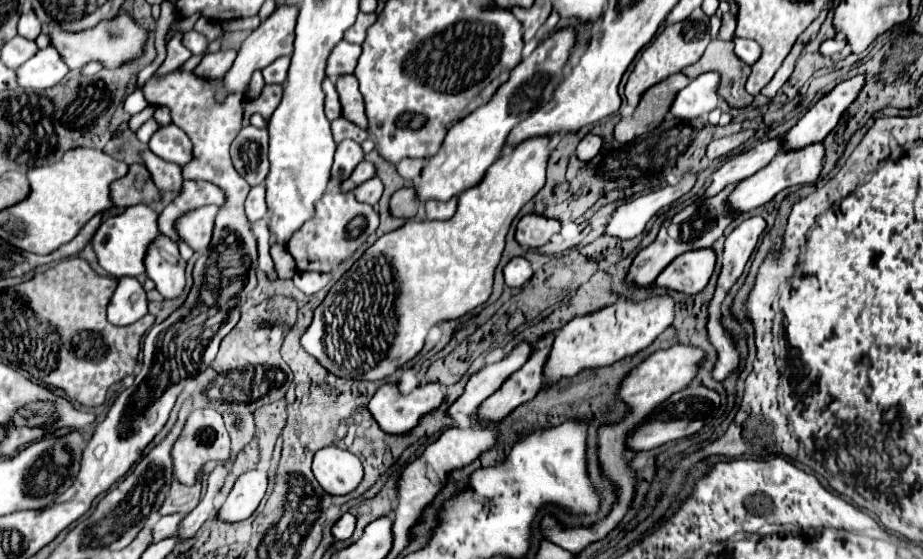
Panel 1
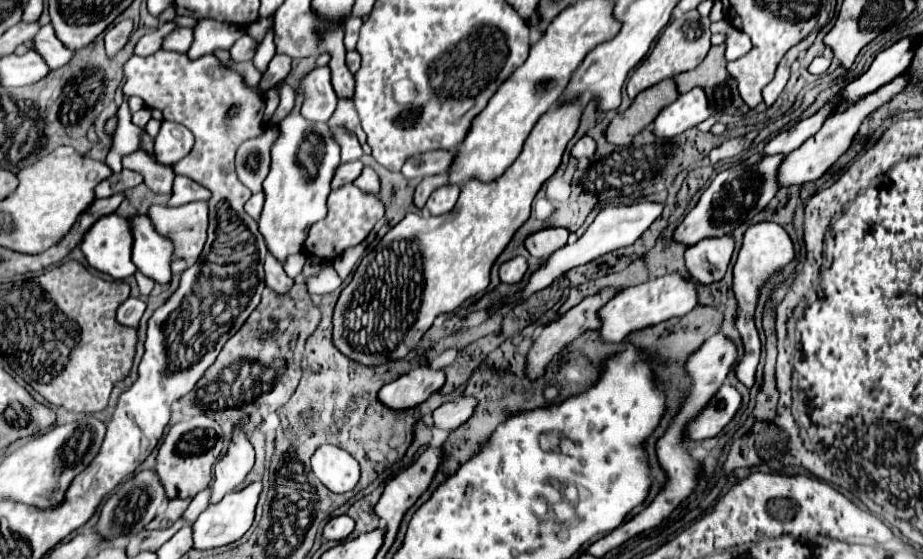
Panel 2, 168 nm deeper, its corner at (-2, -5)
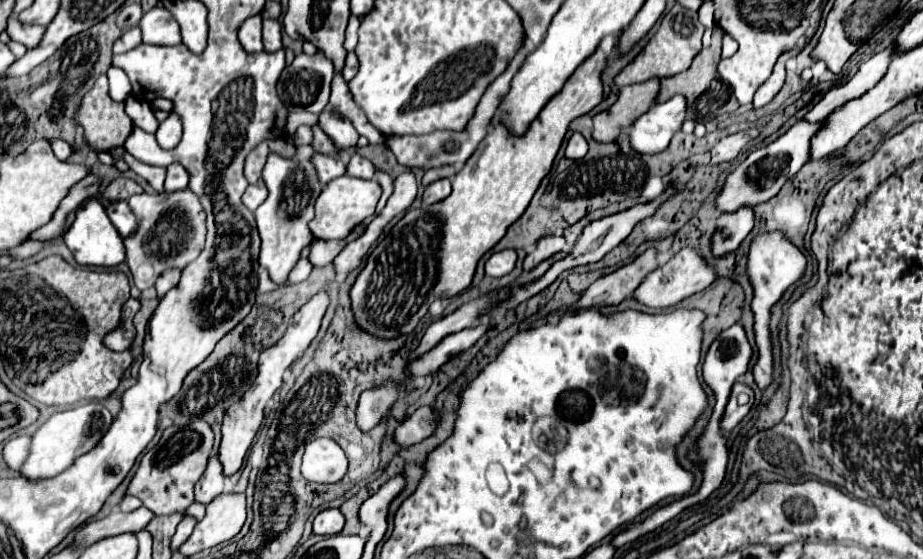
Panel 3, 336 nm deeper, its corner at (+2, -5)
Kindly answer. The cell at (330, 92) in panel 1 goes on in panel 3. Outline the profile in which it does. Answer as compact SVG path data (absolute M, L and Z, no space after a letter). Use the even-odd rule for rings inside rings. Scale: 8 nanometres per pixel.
M320 51L312 57L308 55L298 55L294 57L292 65L288 65L280 79L278 79L278 97L282 99L282 103L286 105L288 111L308 111L308 113L322 113L322 109L326 107L328 99L330 99L330 83L332 83L332 77L334 77L334 67L332 67L332 61L326 59Z

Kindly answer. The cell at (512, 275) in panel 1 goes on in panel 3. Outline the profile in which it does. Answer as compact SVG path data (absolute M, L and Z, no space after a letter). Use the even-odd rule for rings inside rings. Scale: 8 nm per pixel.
M506 249L506 251L494 253L486 261L486 275L490 275L490 277L504 277L504 275L508 275L514 269L516 259L518 257L516 257L514 249Z

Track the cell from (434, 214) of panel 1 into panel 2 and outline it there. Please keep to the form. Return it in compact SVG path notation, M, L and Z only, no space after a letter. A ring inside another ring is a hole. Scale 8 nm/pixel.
M442 185L438 187L428 203L426 203L426 209L432 213L432 215L442 215L446 211L450 211L454 205L456 205L456 199L458 199L458 193L460 193L460 187L458 185Z

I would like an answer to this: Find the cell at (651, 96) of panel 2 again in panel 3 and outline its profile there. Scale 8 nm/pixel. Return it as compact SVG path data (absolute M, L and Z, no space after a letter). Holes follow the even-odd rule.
M648 79L646 83L622 87L618 101L608 111L594 115L592 137L602 143L612 143L612 139L616 139L624 127L630 127L656 103L658 91L660 79Z

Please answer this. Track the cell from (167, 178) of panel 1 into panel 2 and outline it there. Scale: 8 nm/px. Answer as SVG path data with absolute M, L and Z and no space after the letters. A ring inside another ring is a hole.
M132 151L122 157L122 165L126 169L134 169L144 177L144 183L154 191L154 193L172 193L172 181L174 181L174 171L168 165L162 165L154 161L148 153L144 151Z

